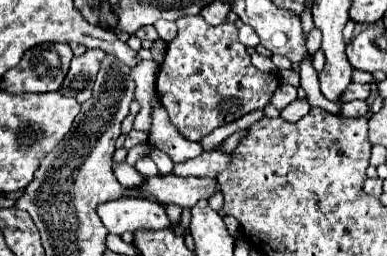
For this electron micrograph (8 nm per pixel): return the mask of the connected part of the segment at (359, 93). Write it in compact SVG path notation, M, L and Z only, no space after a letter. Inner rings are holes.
M351 83L349 91L345 91L343 97L341 97L341 103L353 101L353 99L367 99L369 93L371 93L371 87L369 87L369 85L357 85L357 83Z

